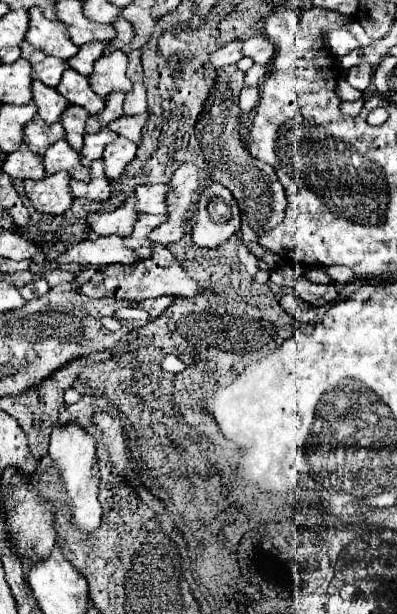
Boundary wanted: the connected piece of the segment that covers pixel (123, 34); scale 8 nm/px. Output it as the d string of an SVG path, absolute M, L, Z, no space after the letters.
M119 17L115 23L113 23L113 27L117 29L117 37L109 43L109 49L111 51L115 51L115 49L125 49L127 45L131 45L131 41L133 41L133 25L129 23L129 21L125 21L123 17Z

